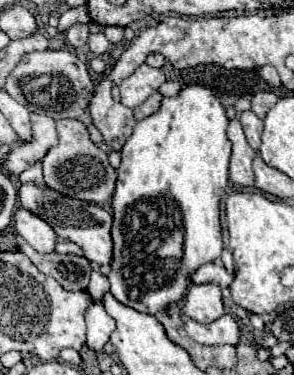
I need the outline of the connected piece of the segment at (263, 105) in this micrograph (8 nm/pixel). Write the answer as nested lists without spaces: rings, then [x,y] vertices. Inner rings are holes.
[[[260,91],[260,93],[256,93],[256,95],[252,97],[252,111],[254,111],[260,119],[264,119],[266,113],[276,105],[276,101],[278,101],[278,97],[276,97],[272,91]]]

